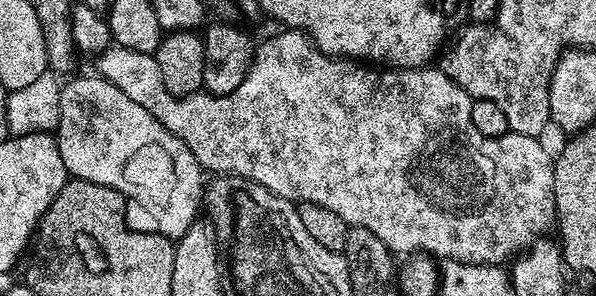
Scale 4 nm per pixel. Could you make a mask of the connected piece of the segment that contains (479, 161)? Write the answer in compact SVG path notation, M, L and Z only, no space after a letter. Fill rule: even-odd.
M284 28L279 32L281 34L276 34L273 38L266 39L261 46L259 43L255 47L252 55L252 67L246 72L242 84L238 84L238 88L234 88L234 92L230 92L226 96L207 92L192 94L188 98L174 96L170 92L166 92L160 79L158 64L153 55L127 50L115 44L102 51L95 59L96 68L94 70L97 75L108 80L110 84L114 84L122 92L126 92L135 103L142 104L142 107L146 108L146 111L150 112L162 124L163 128L168 129L170 133L182 140L205 171L213 170L211 173L216 176L235 176L257 182L262 188L266 188L272 194L282 196L293 204L302 202L322 204L322 208L330 208L330 212L342 216L342 220L347 222L349 226L366 228L370 232L374 232L374 236L378 236L378 240L382 240L382 244L386 244L393 255L412 256L417 252L423 252L425 255L435 256L440 260L498 266L527 250L537 238L548 232L551 226L553 229L556 222L554 168L552 167L554 158L553 155L548 155L548 150L543 146L543 141L540 138L531 138L511 132L497 138L482 136L482 132L478 132L478 128L474 128L474 120L470 120L473 99L467 97L463 88L454 84L454 80L450 80L450 76L446 76L439 68L417 68L415 70L369 68L351 58L331 58L329 54L321 52L307 34L299 30Z

